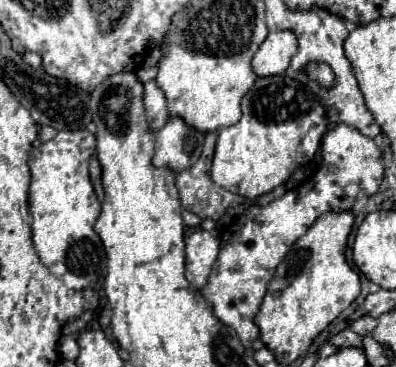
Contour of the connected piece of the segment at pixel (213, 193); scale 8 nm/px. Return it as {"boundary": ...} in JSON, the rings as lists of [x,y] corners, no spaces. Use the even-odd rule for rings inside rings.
{"boundary":[[[208,132],[200,160],[192,168],[176,174],[176,188],[180,192],[182,208],[198,214],[200,218],[210,218],[218,222],[228,208],[240,206],[242,198],[224,188],[218,188],[212,182],[208,172],[212,166],[214,146],[216,146],[216,132]]]}

